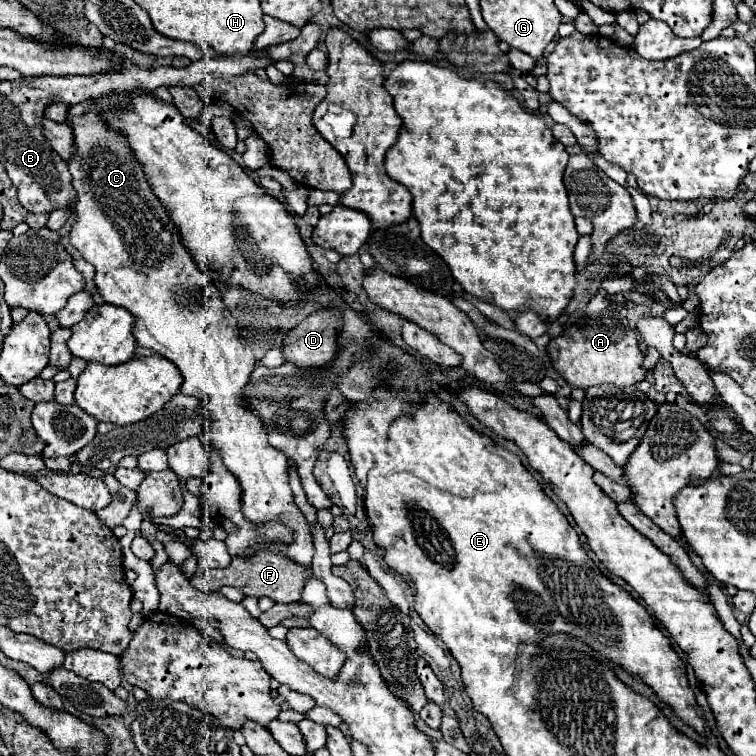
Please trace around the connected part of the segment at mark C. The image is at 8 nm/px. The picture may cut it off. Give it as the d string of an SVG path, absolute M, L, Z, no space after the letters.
M89 101L73 105L69 109L69 123L75 133L77 149L75 159L69 161L73 187L77 191L77 203L73 205L77 223L71 231L71 243L95 267L95 285L105 303L123 307L135 317L133 335L137 343L141 347L151 347L155 353L177 365L183 375L183 395L205 399L207 409L213 413L213 423L209 423L207 429L213 445L221 451L225 467L239 479L243 487L243 515L253 523L265 523L273 517L281 519L281 523L289 525L295 531L295 541L287 547L275 545L275 551L297 563L311 565L315 549L309 535L309 523L293 503L293 493L287 477L287 457L267 443L267 433L261 419L253 411L249 411L241 399L241 391L249 383L249 375L255 367L253 349L241 337L235 317L229 313L229 309L225 309L215 283L207 279L207 275L199 269L199 265L193 263L191 255L181 245L175 225L171 223L159 199L149 189L145 173L141 171L141 165L135 163L135 157L125 145L125 139L121 135L115 135L117 131L107 129L97 111L89 109L87 105Z

